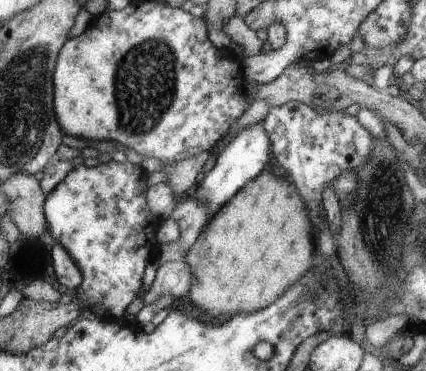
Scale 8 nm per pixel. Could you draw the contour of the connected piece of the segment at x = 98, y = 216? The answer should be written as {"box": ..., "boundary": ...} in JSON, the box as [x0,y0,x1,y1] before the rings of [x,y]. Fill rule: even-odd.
{"box":[46,160,155,320],"boundary":[[[111,160],[94,167],[83,164],[71,171],[46,202],[49,231],[56,242],[69,250],[81,267],[82,281],[76,296],[90,307],[87,311],[90,310],[102,320],[118,320],[127,312],[128,306],[139,294],[141,278],[145,266],[149,264],[149,254],[153,252],[149,246],[155,242],[155,236],[147,236],[147,228],[153,226],[153,212],[148,200],[145,200],[145,192],[148,192],[145,171],[142,166],[129,161],[118,163]],[[143,248],[147,248],[147,256],[137,254],[137,250]]]}

